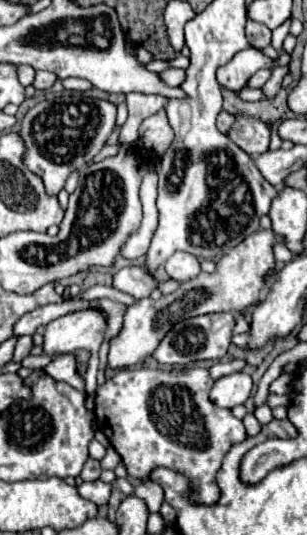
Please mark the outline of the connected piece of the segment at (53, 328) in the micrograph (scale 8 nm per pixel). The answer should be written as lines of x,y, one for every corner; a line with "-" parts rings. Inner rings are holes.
97,309
69,313
51,321
43,333
43,353
49,357
73,353
77,349
91,351
97,361
97,351
105,335
105,317

